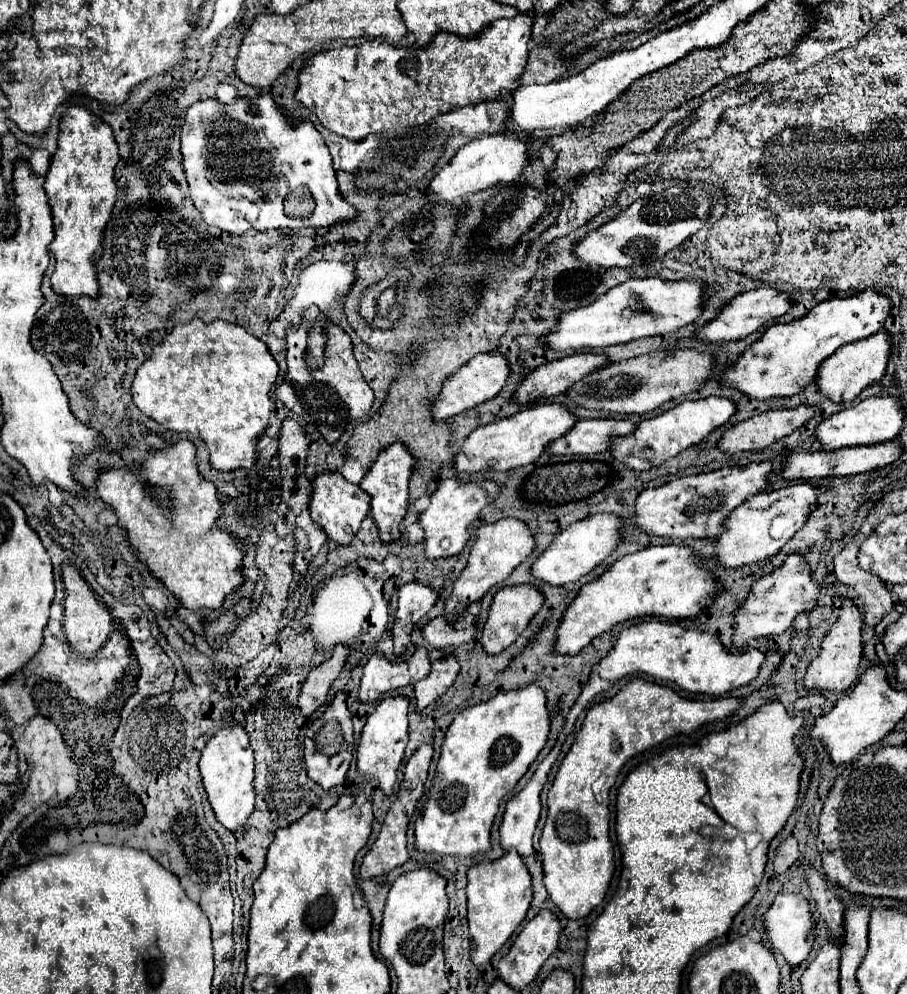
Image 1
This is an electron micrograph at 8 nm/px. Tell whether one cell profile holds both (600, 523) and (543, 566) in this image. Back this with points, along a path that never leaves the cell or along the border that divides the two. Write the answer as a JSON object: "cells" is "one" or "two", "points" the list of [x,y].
{"cells":"one","points":[[577,552]]}

